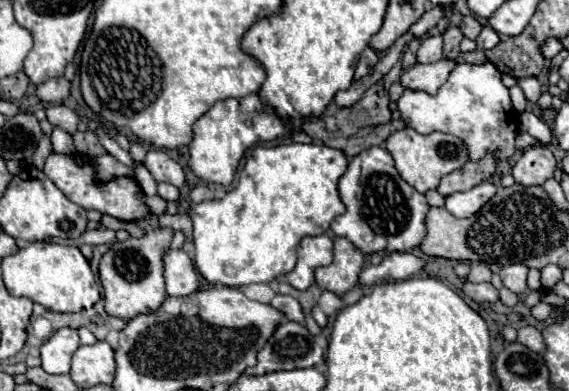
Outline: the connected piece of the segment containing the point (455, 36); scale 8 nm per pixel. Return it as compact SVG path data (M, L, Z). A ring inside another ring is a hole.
M448 27L444 31L444 59L456 61L460 55L460 41L462 41L462 31L458 27Z

